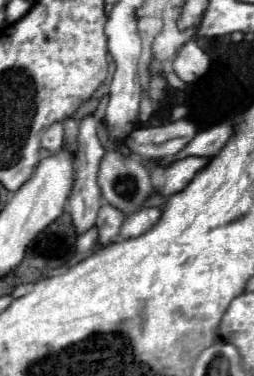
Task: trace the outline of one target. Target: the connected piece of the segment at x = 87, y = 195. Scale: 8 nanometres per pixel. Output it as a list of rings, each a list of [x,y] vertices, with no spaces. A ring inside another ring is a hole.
[[[89,115],[81,121],[81,127],[79,127],[79,147],[77,147],[77,153],[75,153],[77,179],[75,179],[75,185],[73,185],[69,203],[67,203],[67,209],[71,213],[71,219],[73,219],[73,225],[75,225],[77,233],[87,231],[89,227],[95,225],[97,211],[103,203],[101,201],[101,191],[99,191],[99,185],[97,185],[97,171],[99,171],[99,163],[101,163],[103,155],[105,155],[105,149],[103,149],[99,137],[97,137],[97,121],[95,121],[93,115]]]

